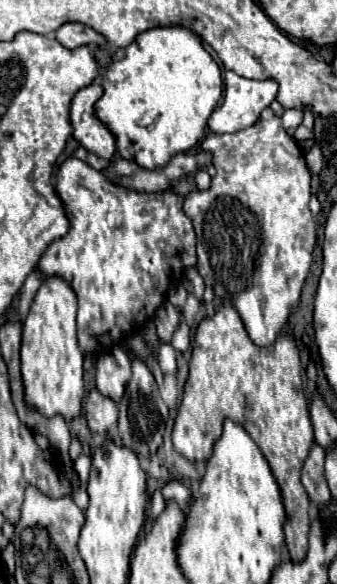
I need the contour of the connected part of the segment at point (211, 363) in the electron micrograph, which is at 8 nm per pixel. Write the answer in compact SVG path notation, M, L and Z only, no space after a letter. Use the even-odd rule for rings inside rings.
M222 305L214 317L204 319L198 329L196 337L192 343L192 361L190 361L190 375L184 387L184 397L178 407L176 423L174 423L174 449L182 453L188 461L208 461L214 449L214 443L218 441L222 434L225 419L232 419L240 423L250 437L256 441L256 445L264 451L266 461L272 467L272 473L280 485L282 497L284 497L284 507L286 507L286 545L290 551L292 561L302 561L308 551L308 495L306 489L302 487L300 481L300 471L302 463L314 443L312 437L312 425L308 419L308 403L302 387L302 377L300 377L302 365L300 365L300 353L294 343L292 335L280 335L274 345L270 347L258 347L252 343L248 337L248 331L238 315L238 311L232 305Z

